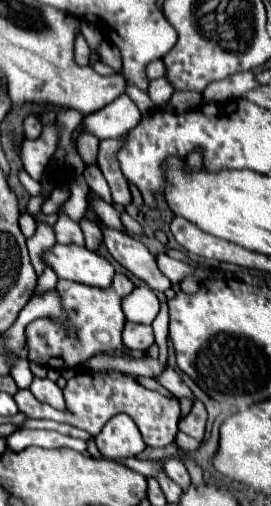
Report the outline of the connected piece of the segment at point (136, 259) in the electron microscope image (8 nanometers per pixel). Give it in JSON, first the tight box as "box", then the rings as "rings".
{"box":[85,208,171,292],"rings":[[[87,208],[85,218],[91,220],[91,222],[95,222],[101,228],[103,242],[105,242],[109,254],[123,268],[127,268],[131,274],[135,274],[139,280],[143,280],[151,290],[165,292],[171,286],[171,282],[157,268],[155,256],[139,240],[135,240],[133,236],[127,236],[123,232],[117,232],[117,230],[107,228],[91,208]]]}

